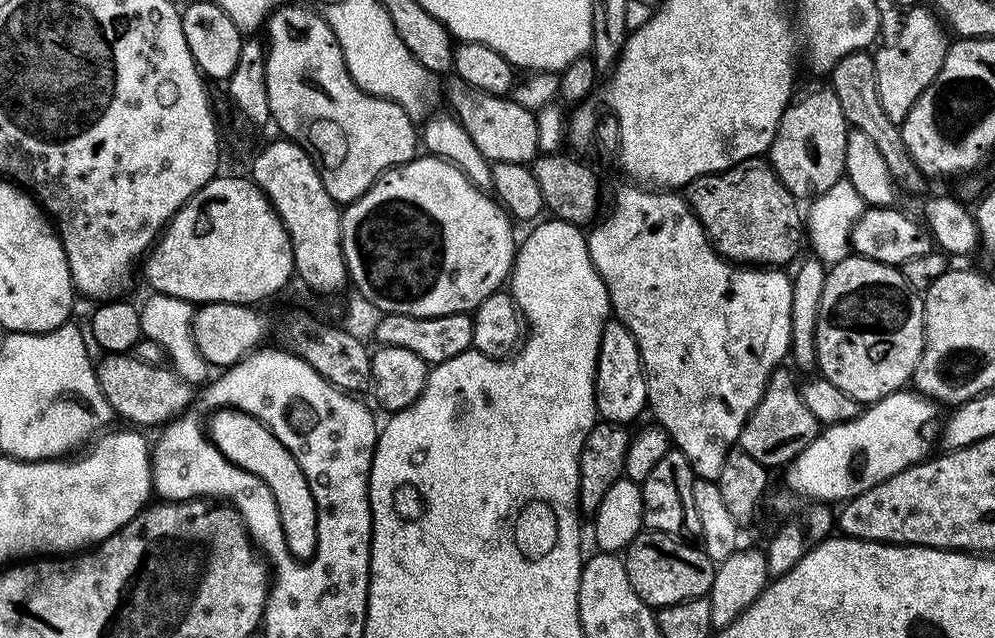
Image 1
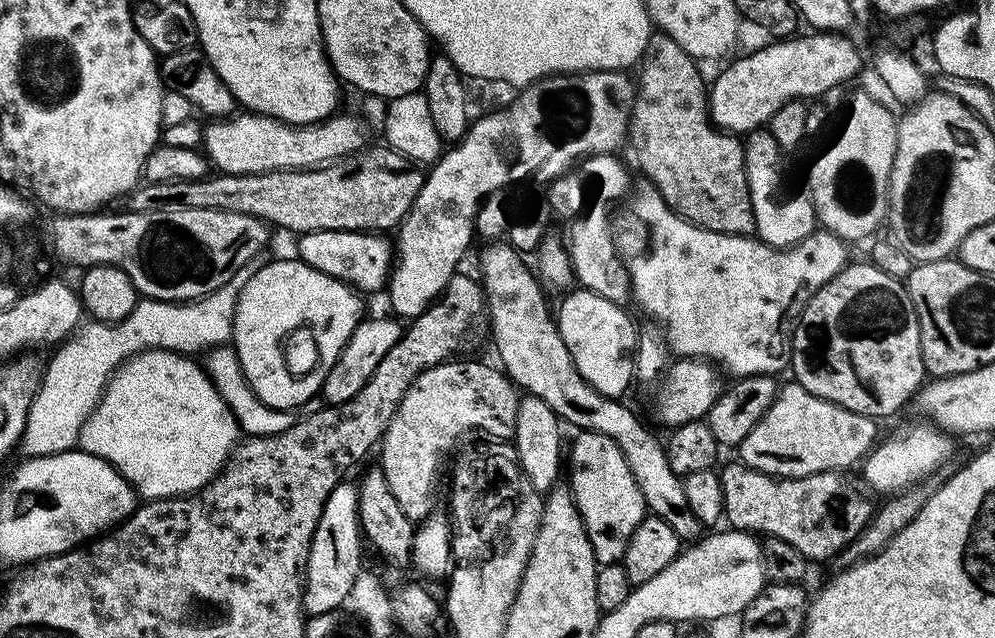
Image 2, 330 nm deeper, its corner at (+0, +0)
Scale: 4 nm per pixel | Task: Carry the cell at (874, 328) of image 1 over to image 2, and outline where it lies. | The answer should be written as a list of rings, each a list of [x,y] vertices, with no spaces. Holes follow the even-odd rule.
[[[870,262],[864,264],[849,263],[838,275],[830,278],[830,282],[819,285],[816,292],[808,300],[808,305],[804,308],[804,313],[800,316],[800,325],[792,332],[792,356],[790,352],[790,372],[794,375],[795,383],[800,384],[810,394],[814,394],[823,400],[834,402],[851,412],[857,412],[859,416],[869,418],[881,418],[880,416],[892,416],[904,403],[911,401],[916,393],[920,391],[926,380],[924,371],[924,359],[922,358],[922,346],[920,345],[920,331],[918,330],[918,314],[916,306],[908,296],[908,289],[905,281],[890,278],[890,274],[882,274],[882,270],[875,268]]]

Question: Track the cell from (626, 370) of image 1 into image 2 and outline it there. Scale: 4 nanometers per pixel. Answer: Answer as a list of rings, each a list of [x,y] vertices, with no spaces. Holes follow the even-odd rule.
[[[572,290],[555,313],[556,325],[560,327],[562,342],[574,358],[578,374],[602,395],[609,398],[623,397],[623,392],[634,384],[634,353],[638,347],[638,331],[621,305],[607,300],[597,292]]]

